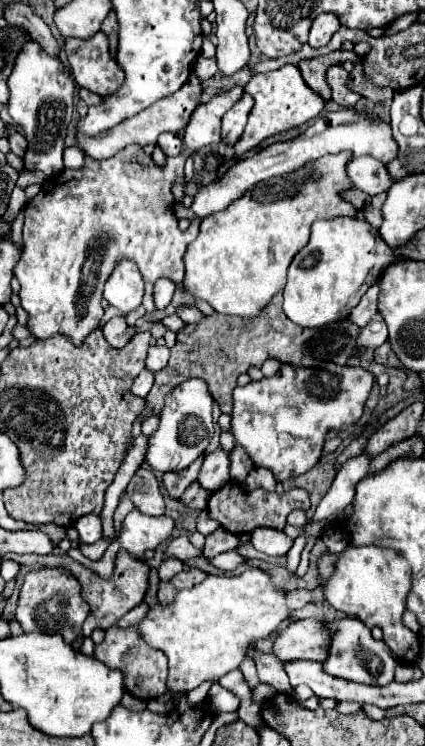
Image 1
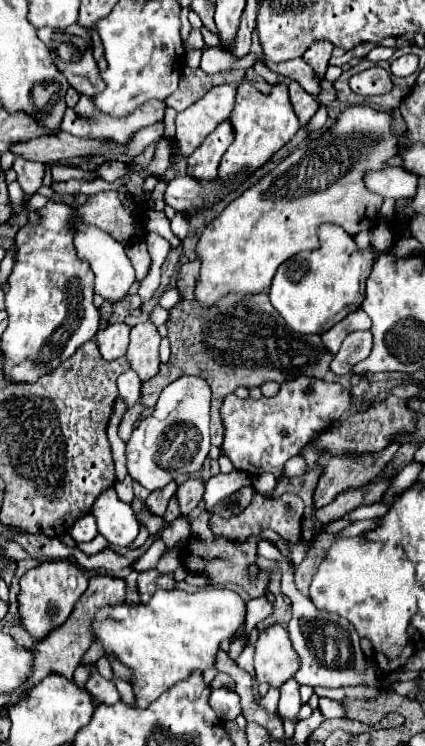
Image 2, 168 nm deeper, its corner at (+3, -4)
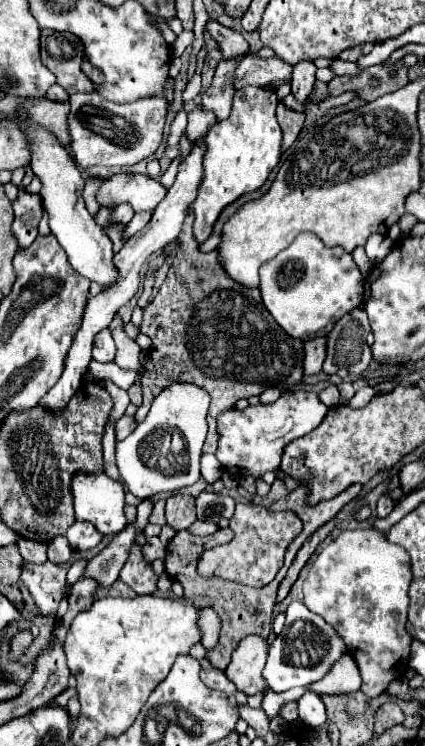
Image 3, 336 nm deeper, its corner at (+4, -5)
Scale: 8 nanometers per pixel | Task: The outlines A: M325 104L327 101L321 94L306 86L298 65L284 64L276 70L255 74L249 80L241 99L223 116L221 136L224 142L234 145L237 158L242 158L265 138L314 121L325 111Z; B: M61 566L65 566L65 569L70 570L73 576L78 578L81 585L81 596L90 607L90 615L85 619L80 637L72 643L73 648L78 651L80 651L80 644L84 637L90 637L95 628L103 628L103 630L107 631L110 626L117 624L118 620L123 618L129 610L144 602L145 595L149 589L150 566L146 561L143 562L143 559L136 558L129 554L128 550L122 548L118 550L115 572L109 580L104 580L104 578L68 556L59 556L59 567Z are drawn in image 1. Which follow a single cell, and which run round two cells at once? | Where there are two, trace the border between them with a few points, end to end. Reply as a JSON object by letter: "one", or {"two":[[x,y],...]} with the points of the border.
{"A":{"two":[[244,93],[247,92],[253,99],[253,105],[249,110],[242,134],[234,145]]},"B":"one"}

